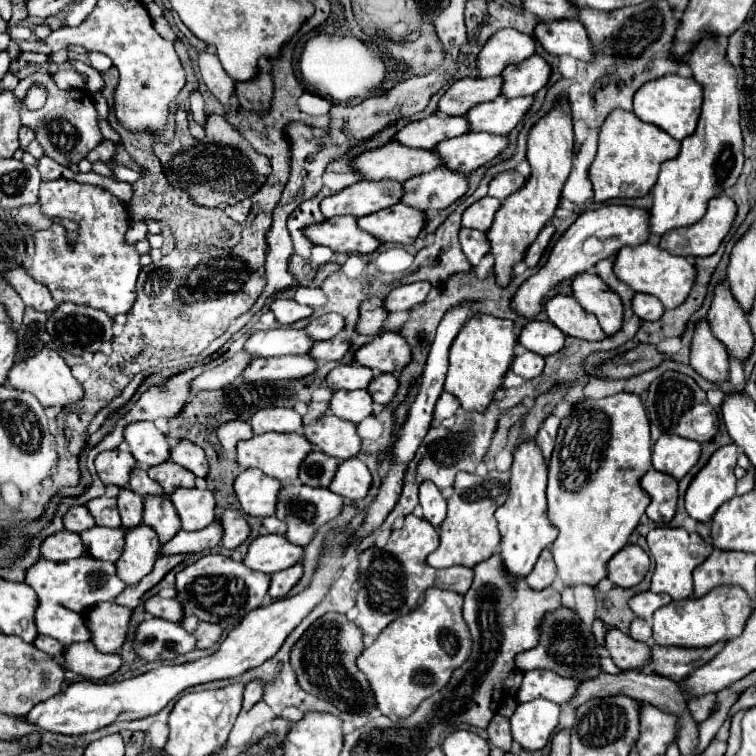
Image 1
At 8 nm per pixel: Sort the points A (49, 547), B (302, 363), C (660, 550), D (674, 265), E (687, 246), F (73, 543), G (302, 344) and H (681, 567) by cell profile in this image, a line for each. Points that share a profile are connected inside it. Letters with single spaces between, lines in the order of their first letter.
A F
B
C H
D
E
G

